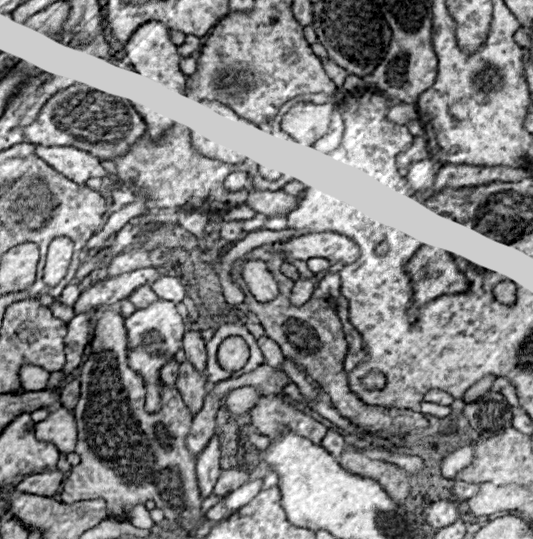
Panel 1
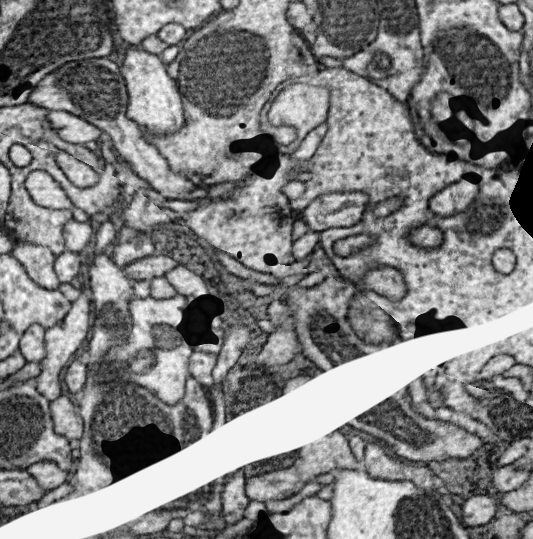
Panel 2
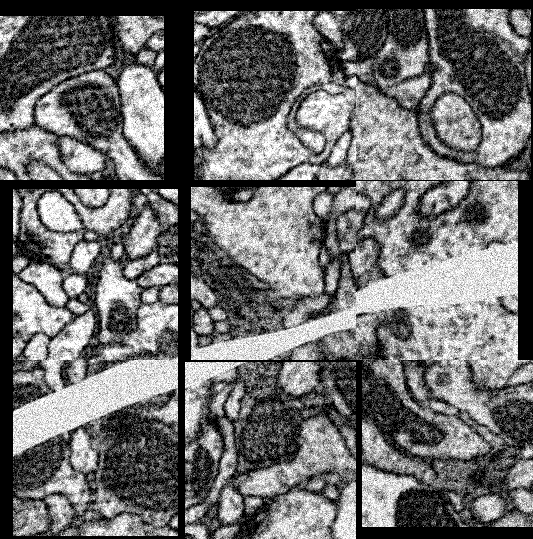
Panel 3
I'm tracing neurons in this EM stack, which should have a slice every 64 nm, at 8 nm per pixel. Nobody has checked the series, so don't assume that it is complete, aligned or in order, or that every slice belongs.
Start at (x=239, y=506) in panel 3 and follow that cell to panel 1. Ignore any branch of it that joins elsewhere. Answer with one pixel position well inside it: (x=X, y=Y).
(x=207, y=468)

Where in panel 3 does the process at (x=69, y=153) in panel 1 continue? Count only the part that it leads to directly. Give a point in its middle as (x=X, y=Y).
(x=79, y=157)

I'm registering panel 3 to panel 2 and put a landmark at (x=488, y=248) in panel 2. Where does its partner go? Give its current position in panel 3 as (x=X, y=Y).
(x=479, y=240)

